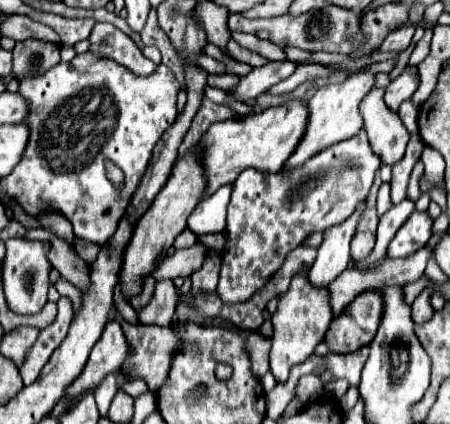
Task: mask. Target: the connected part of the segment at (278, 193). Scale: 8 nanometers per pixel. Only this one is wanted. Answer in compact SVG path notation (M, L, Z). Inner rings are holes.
M362 129L358 135L316 153L316 157L300 167L278 173L242 171L234 183L228 207L226 245L222 249L220 281L216 287L218 297L224 303L244 303L258 293L292 249L302 245L312 233L340 225L340 221L346 221L366 201L378 167L380 159L372 153Z

